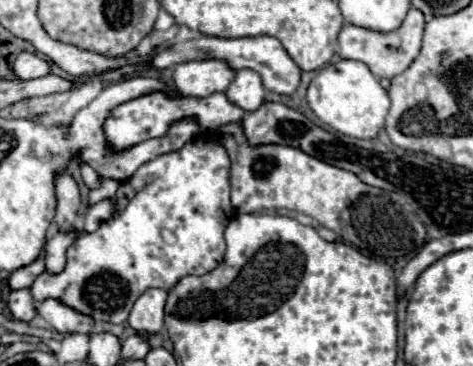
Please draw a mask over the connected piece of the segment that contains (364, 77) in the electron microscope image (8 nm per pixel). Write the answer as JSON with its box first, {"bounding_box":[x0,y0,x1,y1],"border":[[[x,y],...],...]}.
{"bounding_box":[307,61,391,139],"border":[[[337,61],[323,67],[307,87],[307,103],[313,113],[335,131],[357,137],[357,139],[373,139],[379,129],[383,129],[385,115],[391,109],[391,101],[387,91],[379,85],[379,79],[367,69],[367,65],[359,61]]]}

